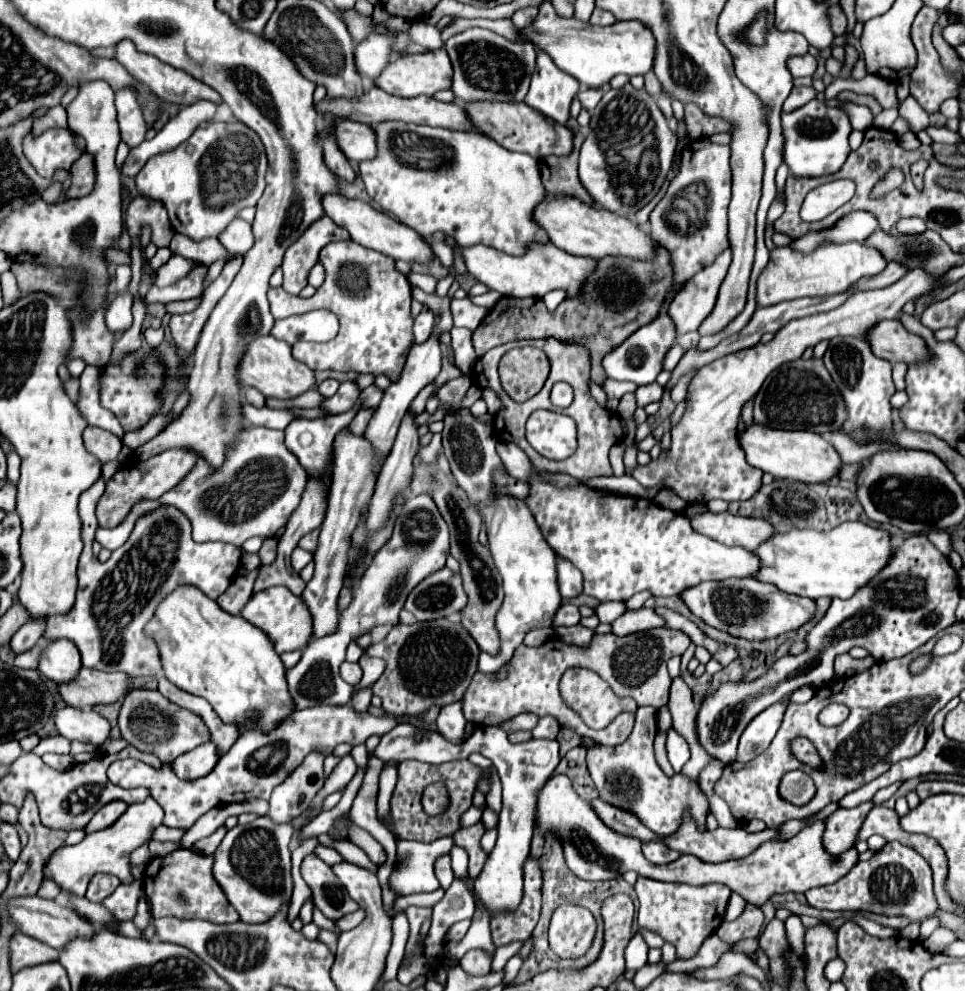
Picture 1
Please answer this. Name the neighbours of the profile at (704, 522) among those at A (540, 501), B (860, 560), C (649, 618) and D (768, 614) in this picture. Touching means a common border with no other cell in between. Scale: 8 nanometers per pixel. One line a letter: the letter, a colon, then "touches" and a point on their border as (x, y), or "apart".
A: touches (717, 540)
B: touches (763, 542)
C: apart
D: apart

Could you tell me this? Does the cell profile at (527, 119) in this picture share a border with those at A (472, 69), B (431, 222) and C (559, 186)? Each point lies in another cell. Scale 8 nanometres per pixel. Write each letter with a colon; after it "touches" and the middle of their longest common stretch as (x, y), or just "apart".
A: touches (493, 101)
B: touches (504, 147)
C: touches (562, 155)

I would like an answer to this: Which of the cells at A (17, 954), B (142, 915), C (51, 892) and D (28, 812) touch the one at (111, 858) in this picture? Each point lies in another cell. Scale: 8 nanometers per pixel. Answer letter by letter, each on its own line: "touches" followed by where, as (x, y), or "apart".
A: apart
B: apart
C: touches (55, 883)
D: touches (48, 861)

